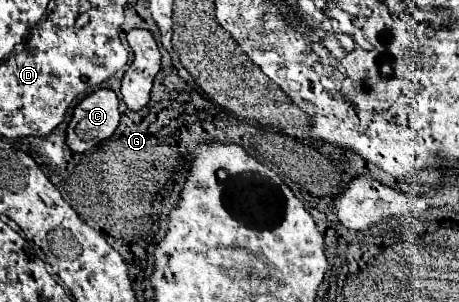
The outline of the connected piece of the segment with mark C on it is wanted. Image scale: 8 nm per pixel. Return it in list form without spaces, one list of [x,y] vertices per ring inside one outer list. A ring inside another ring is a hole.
[[[100,88],[74,108],[66,130],[66,142],[74,152],[86,152],[110,138],[118,128],[118,120],[118,98],[114,90]]]

